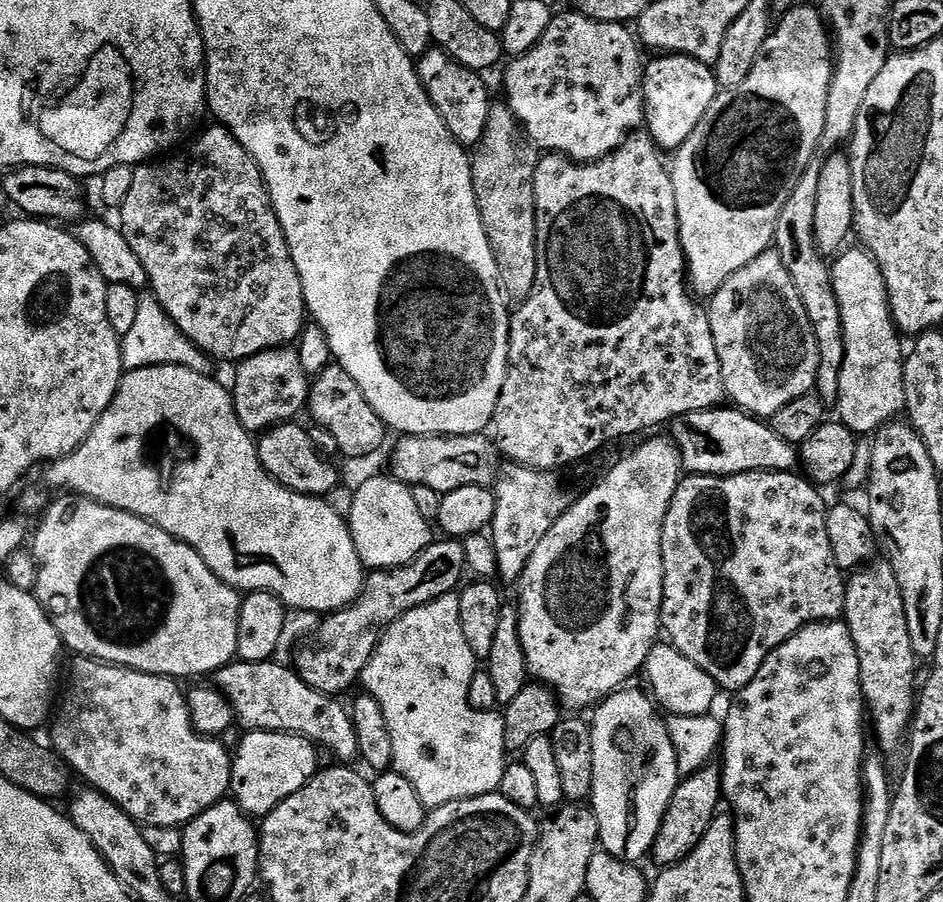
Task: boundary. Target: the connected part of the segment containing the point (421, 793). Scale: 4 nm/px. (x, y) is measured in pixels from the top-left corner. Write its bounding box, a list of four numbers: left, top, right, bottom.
[362,592,506,810]

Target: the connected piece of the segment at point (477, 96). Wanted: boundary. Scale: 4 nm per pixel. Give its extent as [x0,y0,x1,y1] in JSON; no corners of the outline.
[415,46,493,149]

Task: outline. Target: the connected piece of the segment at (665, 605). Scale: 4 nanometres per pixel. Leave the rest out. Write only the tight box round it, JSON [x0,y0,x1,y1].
[660,472,845,694]

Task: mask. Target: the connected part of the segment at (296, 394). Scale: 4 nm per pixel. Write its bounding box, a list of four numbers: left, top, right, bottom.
[230,346,310,434]

